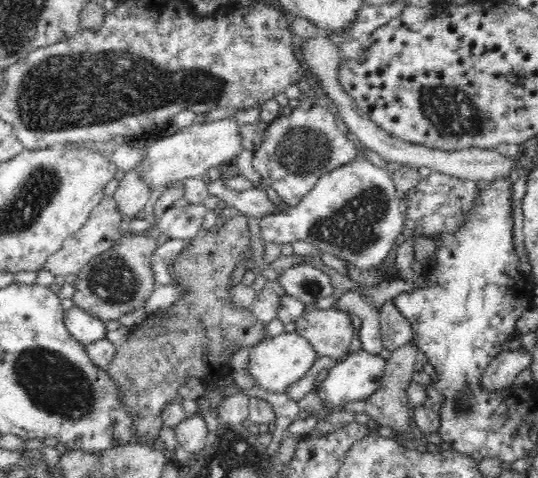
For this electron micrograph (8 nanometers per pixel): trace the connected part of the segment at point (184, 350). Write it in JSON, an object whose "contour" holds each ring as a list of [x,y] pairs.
{"contour":[[[230,217],[220,231],[202,228],[168,268],[173,285],[181,286],[182,296],[164,311],[147,316],[132,328],[128,340],[117,346],[106,371],[119,386],[134,418],[133,442],[159,442],[162,409],[174,401],[187,378],[198,378],[214,388],[218,380],[230,374],[230,358],[239,346],[254,349],[266,339],[266,322],[256,318],[251,308],[236,306],[232,300],[232,272],[241,261],[251,268],[249,259],[248,217]]]}

